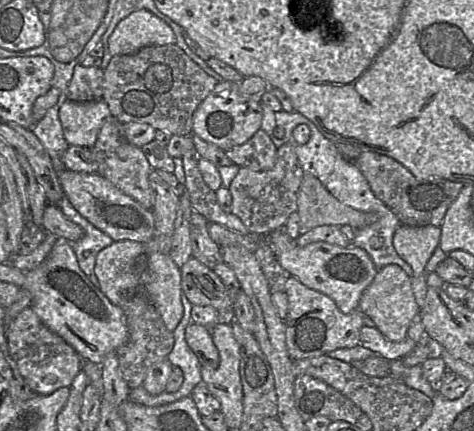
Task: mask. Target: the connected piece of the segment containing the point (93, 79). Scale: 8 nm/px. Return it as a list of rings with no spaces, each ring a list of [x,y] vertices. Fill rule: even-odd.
[[[77,65],[67,89],[68,100],[95,102],[103,98],[104,70]]]

